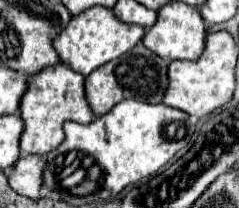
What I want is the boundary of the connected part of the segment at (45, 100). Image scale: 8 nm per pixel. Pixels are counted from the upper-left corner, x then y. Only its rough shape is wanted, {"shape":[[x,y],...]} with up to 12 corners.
{"shape":[[66,64],[30,76],[20,102],[22,154],[64,142],[62,124],[94,114]]}

